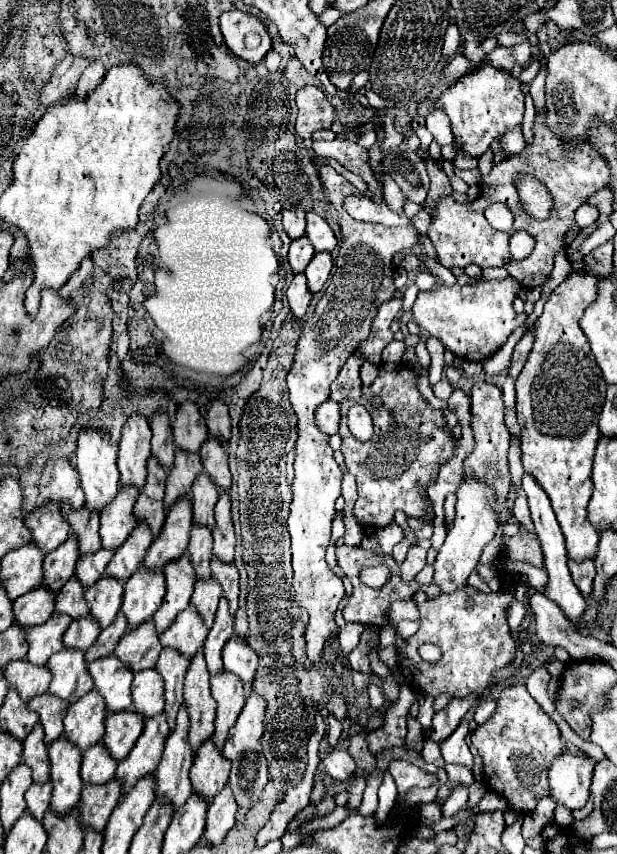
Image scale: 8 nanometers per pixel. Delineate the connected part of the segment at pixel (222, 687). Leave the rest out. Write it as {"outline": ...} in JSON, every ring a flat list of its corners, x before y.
{"outline":[[222,672,220,676,212,676,210,678,210,686,212,686,212,696,218,704,216,708,216,720,214,720,214,736,212,742,218,750,224,748,228,730,232,728,232,724,236,722,238,714,244,708,244,690,240,680,236,680,236,676,232,676,230,672]]}

